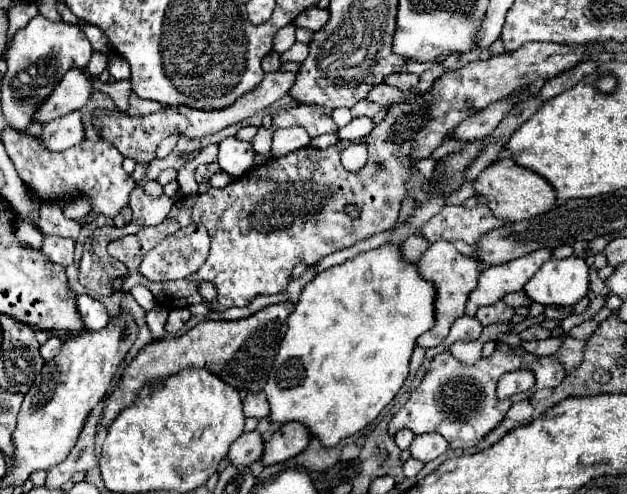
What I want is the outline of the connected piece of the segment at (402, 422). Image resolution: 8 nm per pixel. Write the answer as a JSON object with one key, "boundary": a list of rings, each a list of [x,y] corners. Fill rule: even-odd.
{"boundary":[[[497,342],[495,354],[489,358],[481,358],[473,366],[463,366],[451,356],[451,352],[441,352],[431,360],[429,372],[425,374],[419,388],[411,394],[407,404],[389,422],[389,434],[395,436],[403,428],[413,430],[415,434],[439,432],[449,442],[451,448],[473,448],[505,418],[507,410],[515,402],[531,400],[537,390],[555,388],[563,380],[563,376],[565,376],[565,370],[553,356],[539,358],[535,354],[529,354],[521,346],[509,346],[505,342]],[[523,368],[535,374],[533,390],[507,398],[503,402],[497,400],[495,388],[499,378],[507,372],[523,370]]]}

